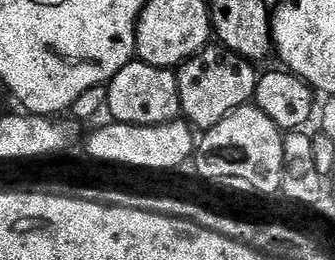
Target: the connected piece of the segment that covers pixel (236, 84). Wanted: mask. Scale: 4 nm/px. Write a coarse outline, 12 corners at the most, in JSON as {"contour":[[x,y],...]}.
{"contour":[[211,43],[178,66],[181,116],[216,127],[253,102],[255,62]]}

